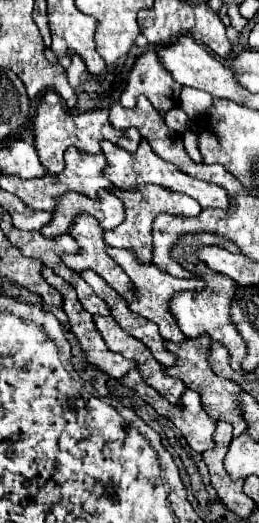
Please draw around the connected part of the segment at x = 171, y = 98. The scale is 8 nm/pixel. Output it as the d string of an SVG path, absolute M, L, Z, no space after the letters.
M145 52L133 66L125 92L121 94L121 104L125 108L135 108L139 96L147 96L153 108L165 116L167 110L179 106L181 84L167 74L169 70L159 62L157 52Z

